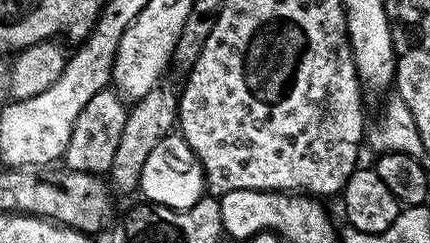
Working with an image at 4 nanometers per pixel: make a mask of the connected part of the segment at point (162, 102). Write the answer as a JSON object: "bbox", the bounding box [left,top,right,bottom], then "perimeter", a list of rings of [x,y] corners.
{"bbox":[106,85,180,195],"perimeter":[[[158,85],[146,93],[146,97],[135,100],[128,107],[126,126],[122,128],[122,138],[118,141],[118,150],[114,152],[114,161],[110,169],[106,172],[107,182],[113,192],[128,195],[135,192],[140,185],[142,177],[142,165],[146,165],[146,160],[150,157],[150,152],[154,150],[154,145],[162,141],[162,137],[173,134],[178,123],[178,112],[180,101],[177,92],[171,91],[165,85]]]}

